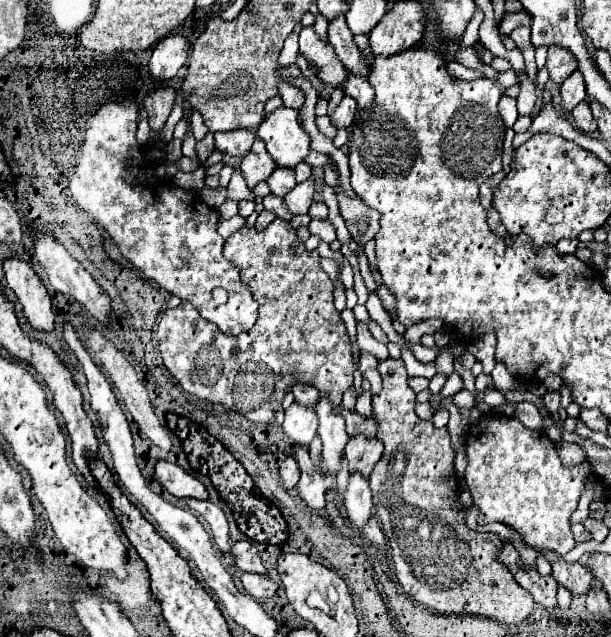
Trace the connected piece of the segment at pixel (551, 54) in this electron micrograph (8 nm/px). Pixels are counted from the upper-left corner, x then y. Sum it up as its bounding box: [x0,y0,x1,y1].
[547,46,577,84]

